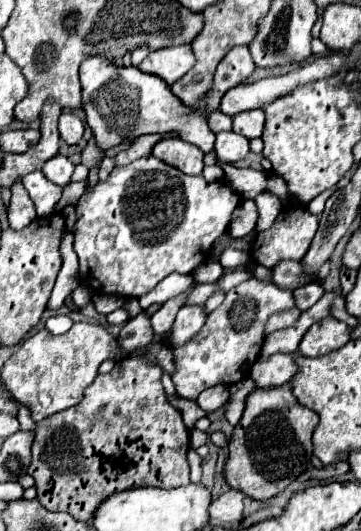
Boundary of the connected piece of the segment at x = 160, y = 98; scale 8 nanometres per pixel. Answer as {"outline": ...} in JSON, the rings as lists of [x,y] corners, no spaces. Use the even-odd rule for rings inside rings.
{"outline":[[[88,57],[80,65],[82,81],[82,107],[86,111],[86,123],[94,133],[94,141],[104,155],[108,149],[130,143],[140,135],[148,133],[176,133],[182,141],[196,145],[204,153],[212,153],[214,133],[208,127],[208,121],[186,107],[160,77],[150,77],[136,67],[122,67],[106,57]]]}

